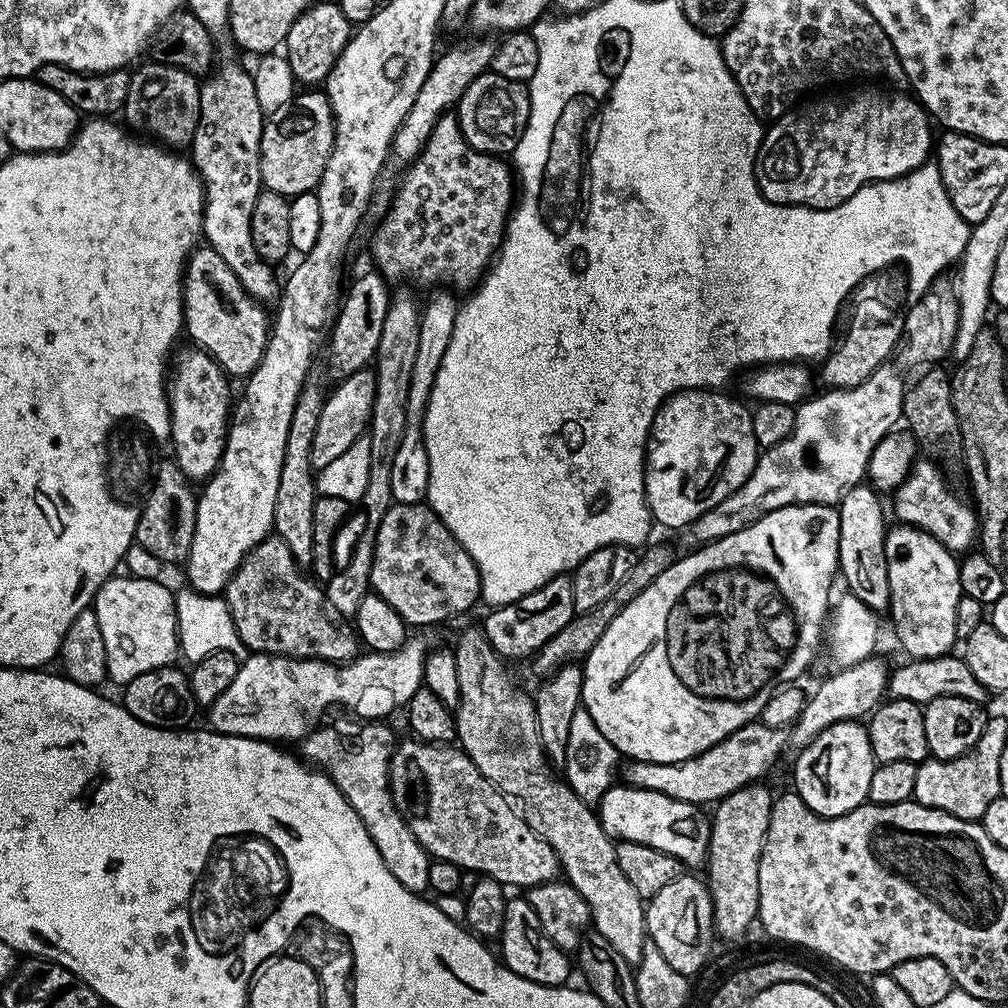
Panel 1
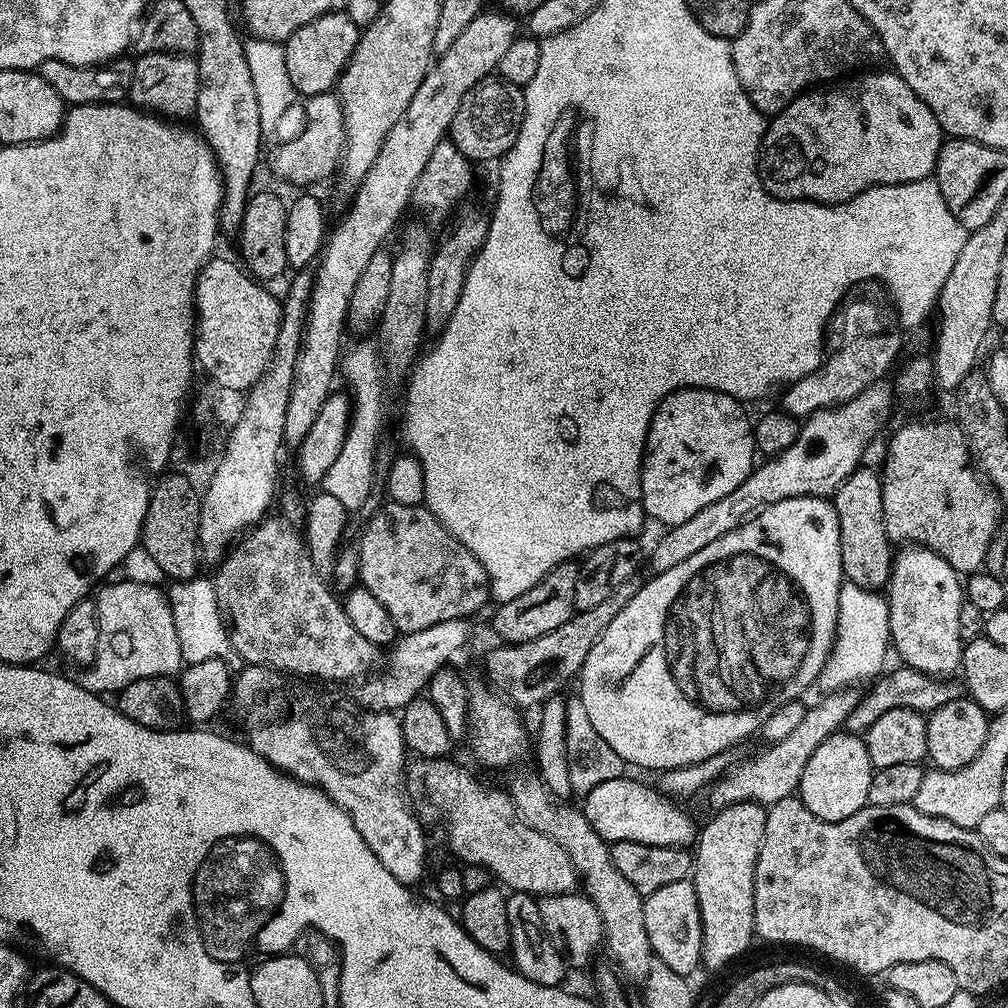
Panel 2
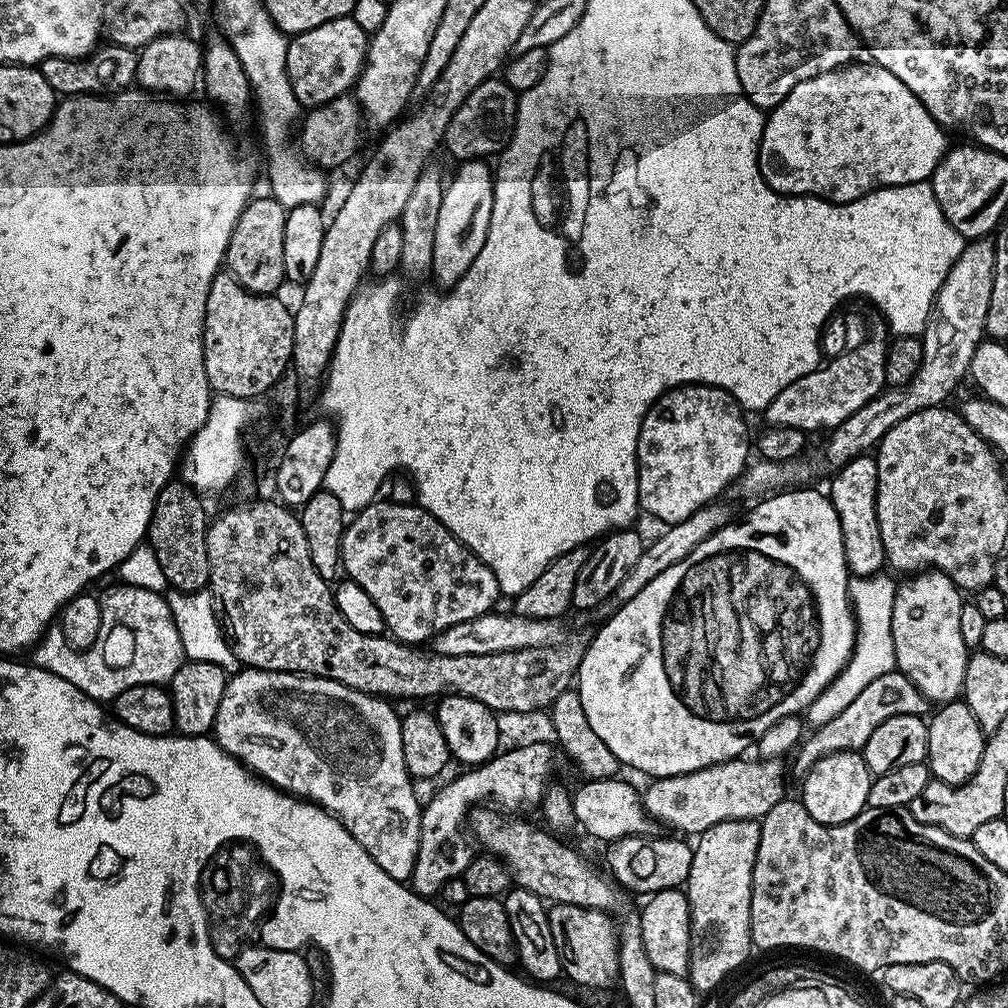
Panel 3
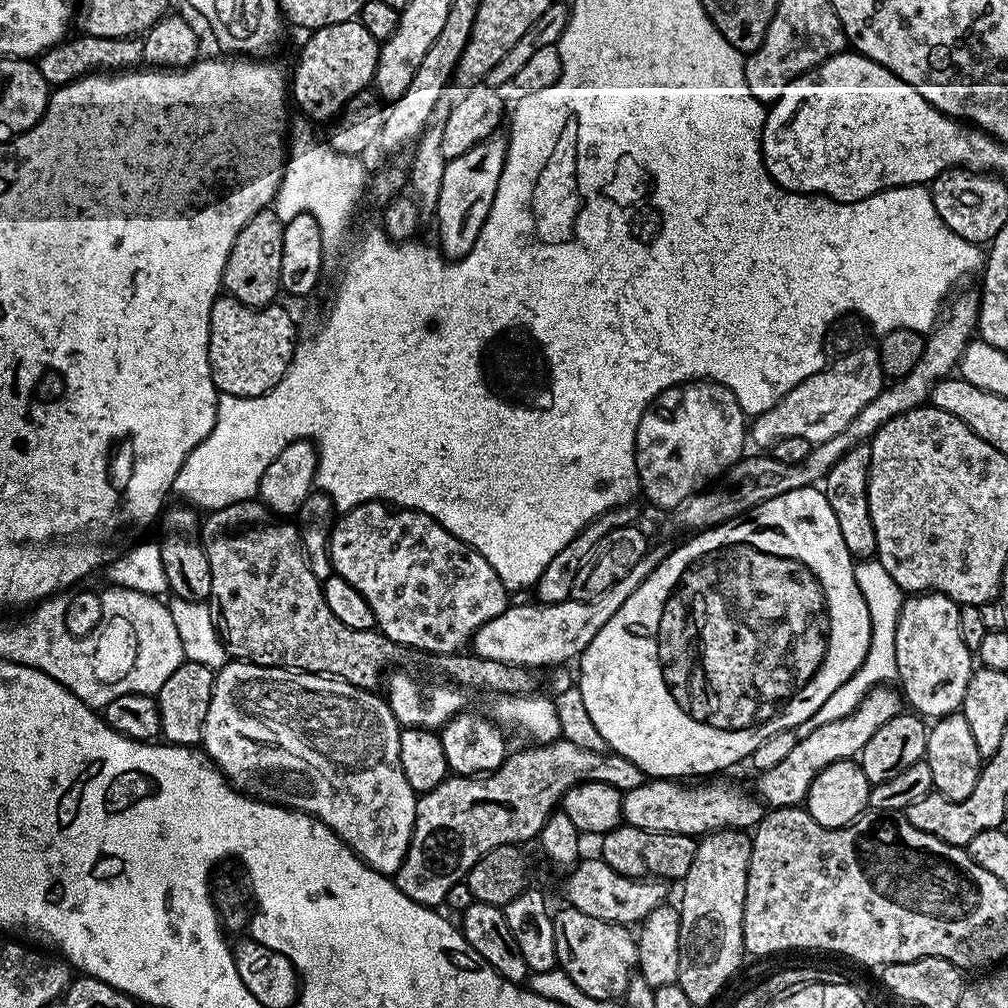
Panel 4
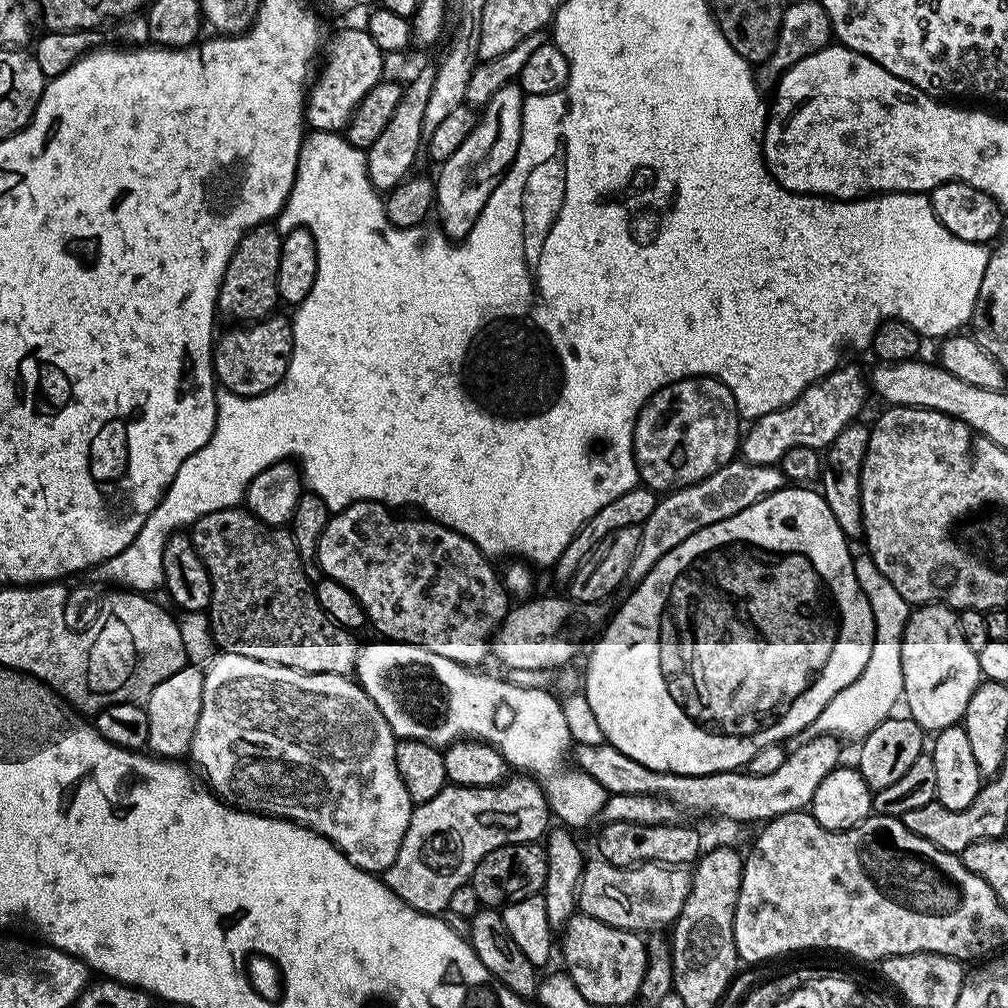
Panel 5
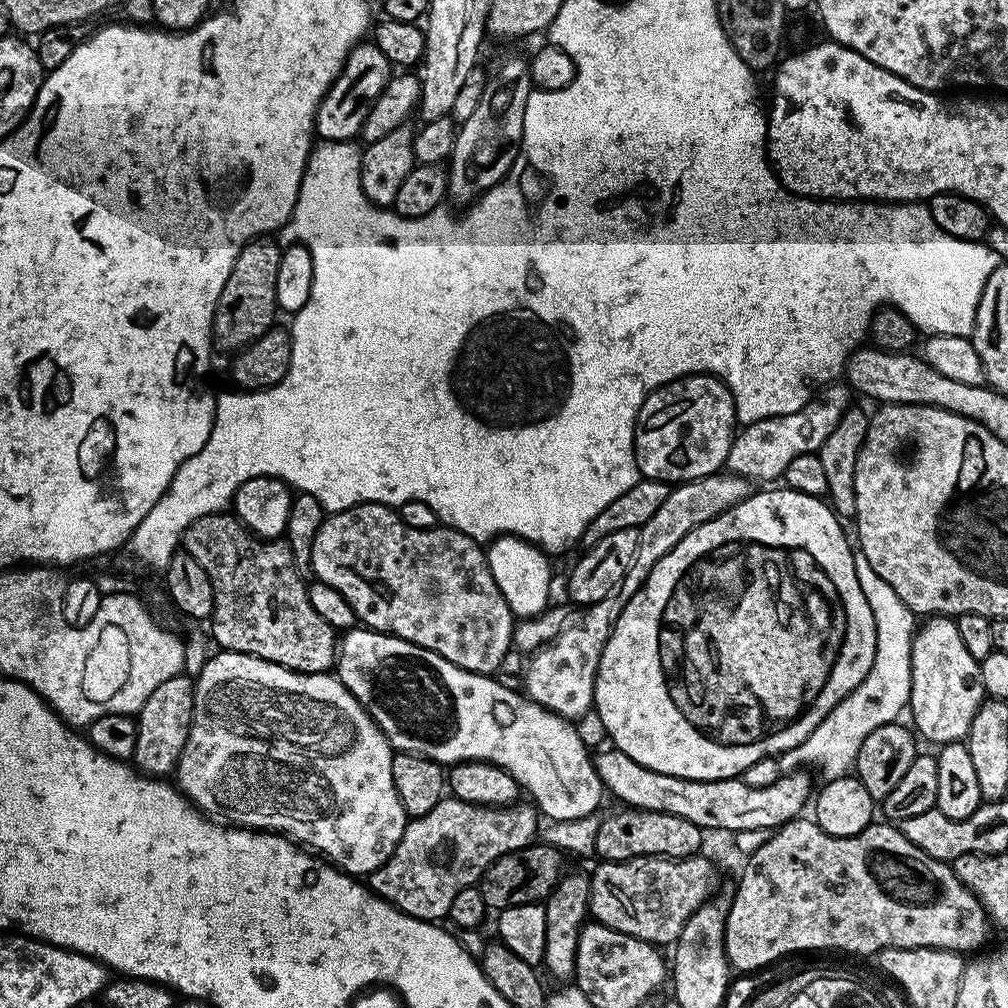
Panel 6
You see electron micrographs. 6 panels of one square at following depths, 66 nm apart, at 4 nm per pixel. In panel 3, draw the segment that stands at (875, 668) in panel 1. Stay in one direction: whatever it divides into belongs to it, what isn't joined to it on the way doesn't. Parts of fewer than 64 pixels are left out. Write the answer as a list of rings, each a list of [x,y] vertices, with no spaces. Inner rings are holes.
[[[736,757],[726,763],[712,764],[709,768],[700,771],[688,772],[686,775],[674,775],[657,777],[653,779],[646,790],[643,789],[641,802],[645,815],[653,821],[657,820],[672,828],[673,831],[686,836],[699,836],[718,822],[732,820],[763,819],[774,806],[778,806],[780,800],[785,799],[784,792],[784,763],[783,759],[756,759]]]

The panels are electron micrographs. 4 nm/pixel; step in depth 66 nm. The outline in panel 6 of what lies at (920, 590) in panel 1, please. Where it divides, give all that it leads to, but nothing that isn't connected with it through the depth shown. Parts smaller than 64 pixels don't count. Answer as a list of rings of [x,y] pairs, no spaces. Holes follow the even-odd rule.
[[[933,616],[925,619],[915,629],[912,642],[912,681],[907,707],[912,710],[911,723],[921,737],[925,736],[935,746],[955,744],[963,741],[970,730],[970,722],[974,722],[974,714],[978,714],[980,705],[986,699],[986,693],[980,677],[980,661],[970,658],[966,645],[958,634],[955,619],[946,616]]]

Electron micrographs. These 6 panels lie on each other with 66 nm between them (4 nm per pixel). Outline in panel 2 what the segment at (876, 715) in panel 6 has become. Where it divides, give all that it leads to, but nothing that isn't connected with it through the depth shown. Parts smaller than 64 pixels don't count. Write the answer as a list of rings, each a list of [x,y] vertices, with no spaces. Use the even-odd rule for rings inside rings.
[[[843,581],[839,590],[839,612],[836,638],[827,662],[819,672],[815,689],[821,695],[843,691],[852,683],[870,680],[885,667],[886,652],[890,650],[889,608],[887,599],[877,592],[862,590],[854,583]]]

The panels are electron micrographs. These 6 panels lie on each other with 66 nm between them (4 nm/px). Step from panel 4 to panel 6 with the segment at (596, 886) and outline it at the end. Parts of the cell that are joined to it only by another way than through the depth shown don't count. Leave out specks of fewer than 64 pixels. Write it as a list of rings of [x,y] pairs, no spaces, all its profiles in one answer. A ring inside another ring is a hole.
[[[697,854],[694,856],[687,856],[685,860],[674,860],[666,856],[639,856],[633,860],[609,860],[607,862],[597,863],[597,868],[590,872],[590,879],[592,885],[590,886],[590,902],[588,903],[588,910],[591,919],[597,924],[605,924],[614,930],[618,930],[622,934],[630,934],[634,938],[642,938],[647,944],[654,944],[657,946],[675,945],[676,940],[682,934],[682,926],[686,926],[686,922],[692,917],[693,912],[702,907],[703,904],[709,903],[712,892],[712,887],[716,884],[716,868],[710,861],[704,857],[704,854]]]

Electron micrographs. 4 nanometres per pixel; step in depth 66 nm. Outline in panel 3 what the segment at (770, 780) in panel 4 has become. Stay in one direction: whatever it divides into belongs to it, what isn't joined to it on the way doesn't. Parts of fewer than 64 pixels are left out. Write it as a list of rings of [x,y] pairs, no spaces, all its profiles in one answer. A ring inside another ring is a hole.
[[[893,670],[886,674],[881,674],[875,678],[874,682],[867,683],[854,702],[846,706],[841,713],[835,714],[828,722],[820,728],[811,729],[805,735],[802,743],[795,749],[797,773],[809,772],[824,756],[832,752],[860,752],[870,742],[870,734],[886,722],[886,718],[894,718],[898,714],[910,714],[911,716],[927,717],[930,712],[929,701],[916,689],[914,682],[906,678],[899,670]]]

